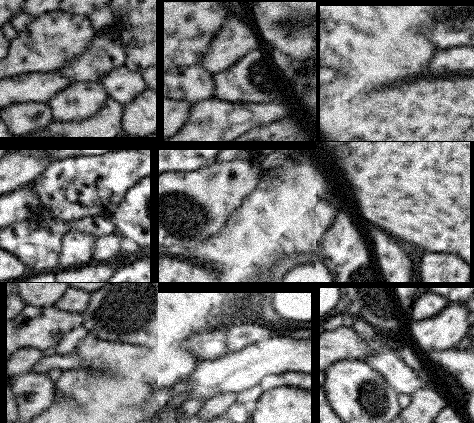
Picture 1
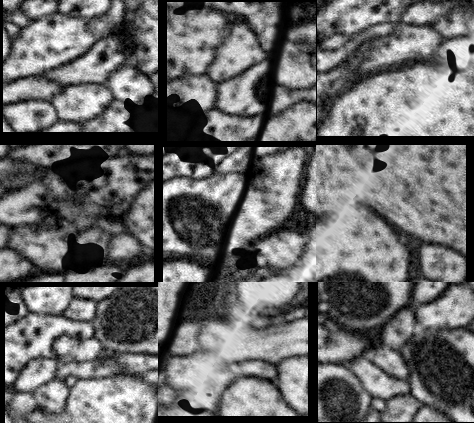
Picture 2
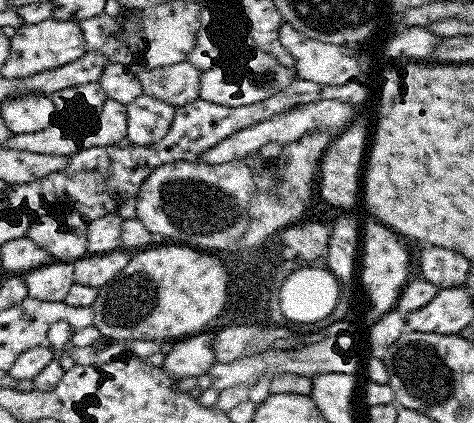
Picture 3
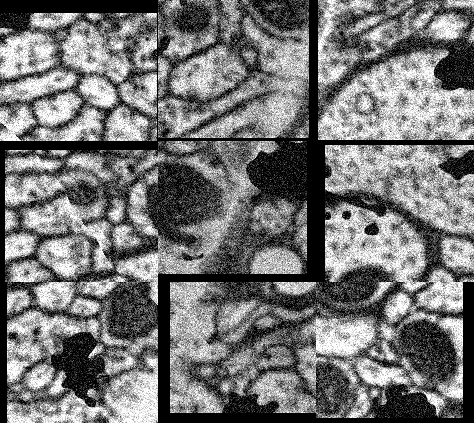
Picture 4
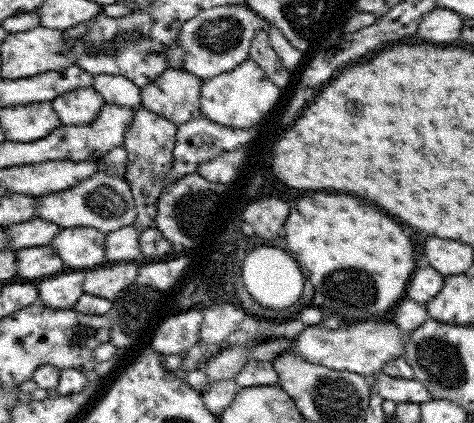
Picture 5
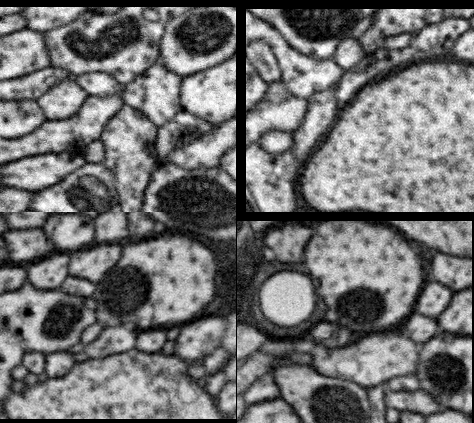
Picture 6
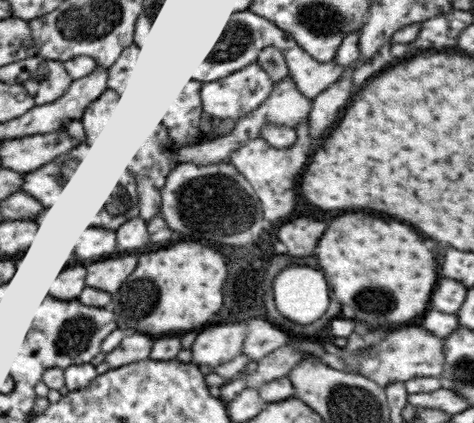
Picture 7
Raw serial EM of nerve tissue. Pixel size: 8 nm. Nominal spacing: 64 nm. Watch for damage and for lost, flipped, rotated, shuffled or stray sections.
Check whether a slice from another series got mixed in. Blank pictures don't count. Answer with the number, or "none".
none

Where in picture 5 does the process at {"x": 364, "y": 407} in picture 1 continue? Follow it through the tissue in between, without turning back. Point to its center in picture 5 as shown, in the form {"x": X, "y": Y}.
{"x": 337, "y": 401}

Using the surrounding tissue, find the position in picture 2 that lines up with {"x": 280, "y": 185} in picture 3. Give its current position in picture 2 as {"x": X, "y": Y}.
{"x": 261, "y": 192}

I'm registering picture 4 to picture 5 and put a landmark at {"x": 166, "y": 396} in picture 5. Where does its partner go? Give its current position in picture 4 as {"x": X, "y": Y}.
{"x": 205, "y": 403}

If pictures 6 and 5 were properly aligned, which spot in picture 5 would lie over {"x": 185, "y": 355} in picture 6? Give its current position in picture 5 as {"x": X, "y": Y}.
{"x": 167, "y": 344}

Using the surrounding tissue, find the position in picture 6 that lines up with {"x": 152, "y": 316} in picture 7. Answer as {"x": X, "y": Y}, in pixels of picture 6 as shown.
{"x": 142, "y": 306}

